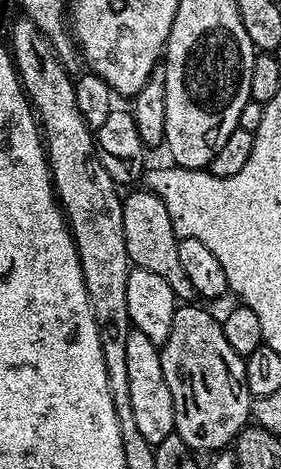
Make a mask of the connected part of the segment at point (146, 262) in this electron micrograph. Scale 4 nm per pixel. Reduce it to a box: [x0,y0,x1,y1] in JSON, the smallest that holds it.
[124,191,197,301]

